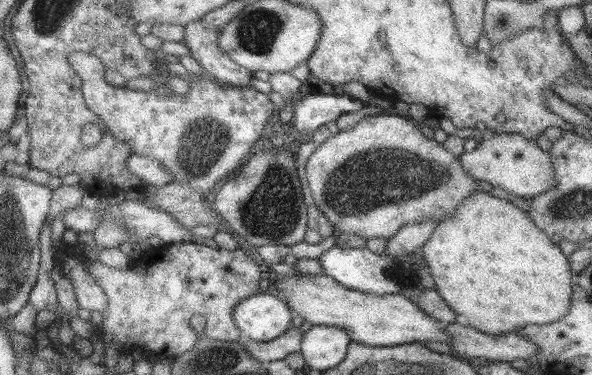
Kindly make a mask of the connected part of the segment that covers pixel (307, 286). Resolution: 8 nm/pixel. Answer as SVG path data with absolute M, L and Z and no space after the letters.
M286 275L276 276L273 282L278 296L285 300L293 315L303 317L311 325L335 326L347 333L350 342L369 347L392 347L403 343L441 342L449 345L452 337L446 333L448 323L437 321L425 314L405 295L363 293L347 289L331 276Z

